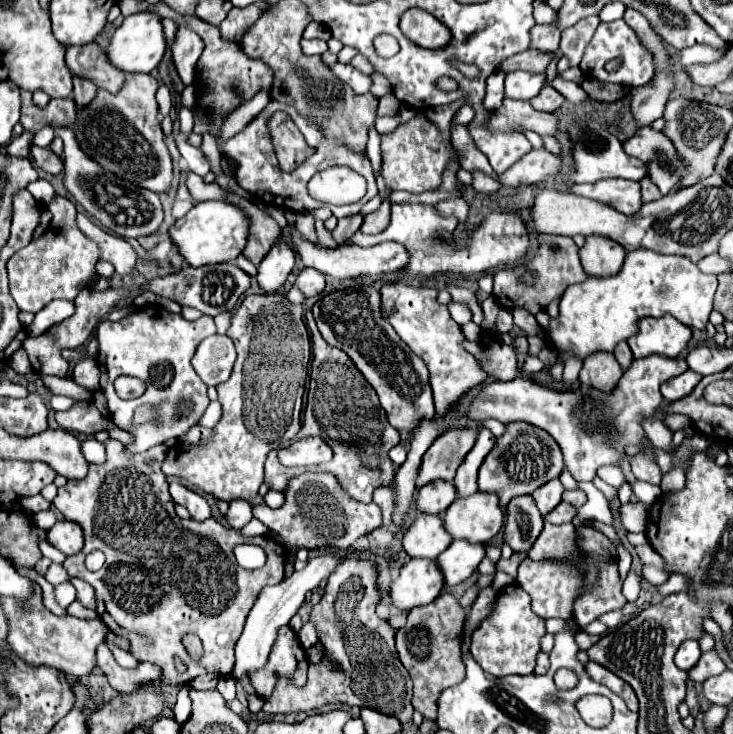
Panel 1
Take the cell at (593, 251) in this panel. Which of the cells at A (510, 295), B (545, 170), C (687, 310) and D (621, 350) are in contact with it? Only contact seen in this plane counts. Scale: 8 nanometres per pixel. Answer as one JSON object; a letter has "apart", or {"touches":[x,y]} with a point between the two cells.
{"A":{"touches":[581,264]},"B":"apart","C":{"touches":[614,273]},"D":"apart"}

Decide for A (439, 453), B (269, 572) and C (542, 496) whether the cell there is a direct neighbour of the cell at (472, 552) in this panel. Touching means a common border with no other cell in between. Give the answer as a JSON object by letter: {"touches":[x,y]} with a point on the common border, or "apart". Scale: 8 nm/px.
{"A":"apart","B":"apart","C":"apart"}

